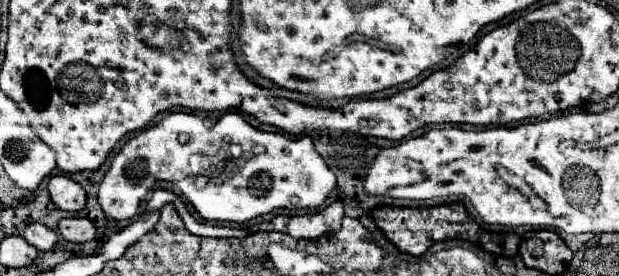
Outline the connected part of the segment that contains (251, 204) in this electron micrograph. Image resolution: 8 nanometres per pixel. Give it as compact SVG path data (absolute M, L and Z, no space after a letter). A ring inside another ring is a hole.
M170 113L170 115L166 115L158 125L154 125L154 127L150 127L150 129L138 133L136 137L132 137L132 139L122 147L122 151L114 157L114 161L112 161L112 165L110 165L110 169L108 169L108 173L104 175L104 179L102 179L102 183L100 183L100 189L98 189L98 203L100 203L102 211L104 211L108 217L112 217L112 219L132 219L132 217L138 213L138 207L140 207L142 199L146 197L146 193L150 191L150 187L156 185L156 181L170 181L170 183L174 183L174 187L176 187L180 193L184 193L184 195L188 197L188 201L196 207L196 211L198 211L204 219L208 219L208 221L234 221L234 223L246 223L246 221L250 221L250 219L254 219L254 217L266 215L266 213L270 213L270 211L274 211L274 209L280 209L280 207L286 207L286 209L318 207L318 205L322 205L322 203L328 199L328 195L336 189L336 175L330 171L330 167L326 165L326 161L322 159L322 155L314 149L310 137L290 139L290 137L286 137L286 135L282 135L282 133L266 133L266 131L254 129L250 123L246 123L246 119L244 119L240 113L226 113L226 115L222 115L214 125L206 125L206 121L204 121L202 117L198 117L198 115L194 115L194 113ZM180 135L186 135L186 137L188 137L188 141L186 141L184 145L178 143L178 137L180 137Z

